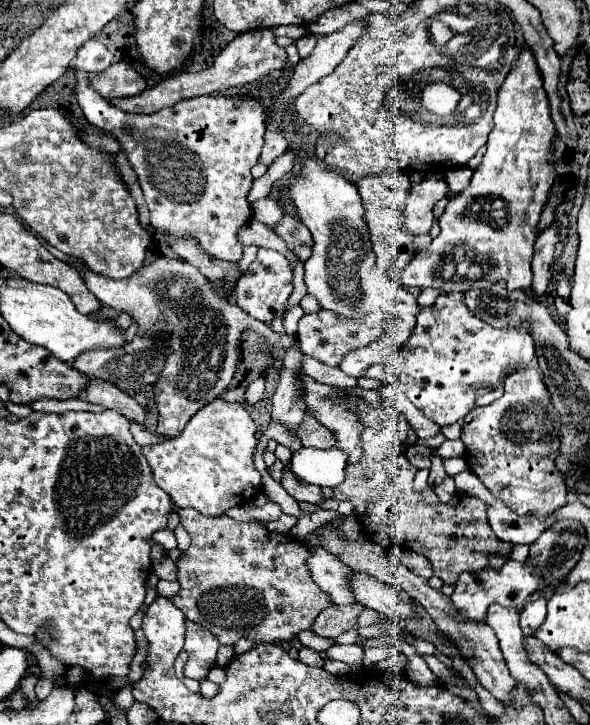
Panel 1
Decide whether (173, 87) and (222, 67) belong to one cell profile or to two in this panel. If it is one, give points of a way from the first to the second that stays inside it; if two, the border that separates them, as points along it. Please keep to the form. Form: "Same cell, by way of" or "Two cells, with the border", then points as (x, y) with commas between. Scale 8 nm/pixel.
Same cell, by way of (176, 81), (183, 79)

